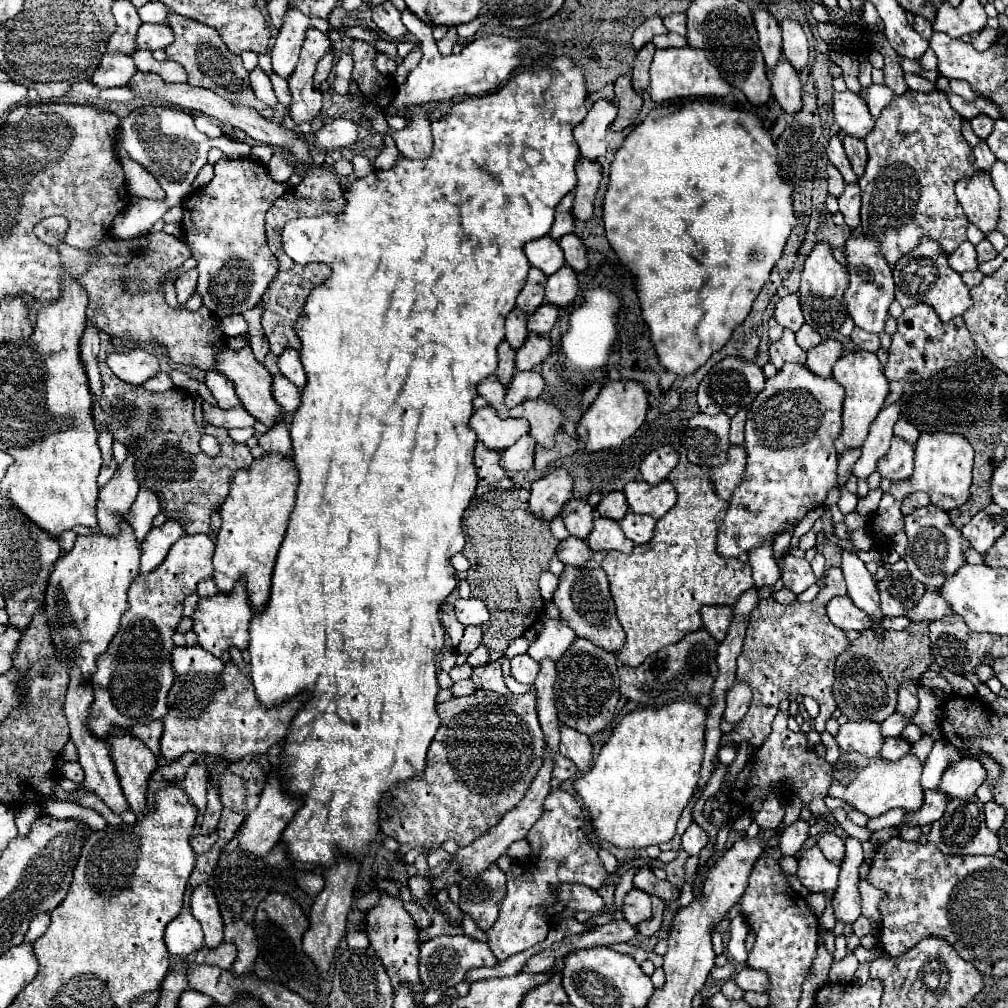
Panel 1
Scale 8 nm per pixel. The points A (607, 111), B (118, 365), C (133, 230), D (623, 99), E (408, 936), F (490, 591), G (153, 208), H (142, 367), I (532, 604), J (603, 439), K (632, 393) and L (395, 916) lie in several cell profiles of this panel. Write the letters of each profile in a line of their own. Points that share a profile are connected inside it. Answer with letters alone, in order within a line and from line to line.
A
B H
C G
D
E L
F I
J K

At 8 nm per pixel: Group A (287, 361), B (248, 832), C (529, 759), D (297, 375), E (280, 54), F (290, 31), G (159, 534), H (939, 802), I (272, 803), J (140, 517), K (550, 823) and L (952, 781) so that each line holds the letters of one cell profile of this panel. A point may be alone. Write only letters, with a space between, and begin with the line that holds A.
A D
B I
C
E F
G
H
J
K
L

